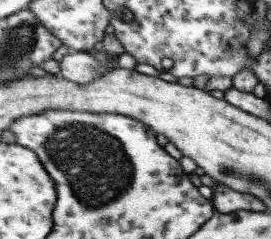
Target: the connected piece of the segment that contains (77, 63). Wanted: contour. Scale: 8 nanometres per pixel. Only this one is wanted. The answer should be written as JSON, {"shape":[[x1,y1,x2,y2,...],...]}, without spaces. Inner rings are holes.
{"shape":[[69,51,57,63,58,75,77,84,88,83,100,74,110,71,106,61,97,61,89,52]]}

